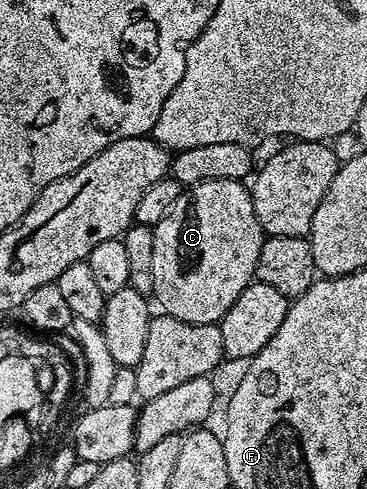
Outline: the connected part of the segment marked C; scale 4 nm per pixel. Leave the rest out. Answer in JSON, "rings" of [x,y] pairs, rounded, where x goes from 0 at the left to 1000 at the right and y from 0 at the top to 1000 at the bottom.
{"rings":[[[545,370],[537,378],[501,384],[490,393],[482,415],[471,415],[466,429],[417,462],[417,474],[422,487],[417,489],[417,587],[411,599],[433,613],[433,624],[444,630],[436,634],[458,648],[480,648],[504,661],[526,661],[529,665],[583,665],[605,656],[610,644],[624,636],[624,628],[657,603],[657,595],[668,595],[668,587],[684,581],[695,562],[700,521],[711,521],[711,505],[722,491],[711,456],[689,431],[676,380],[662,370]]]}

